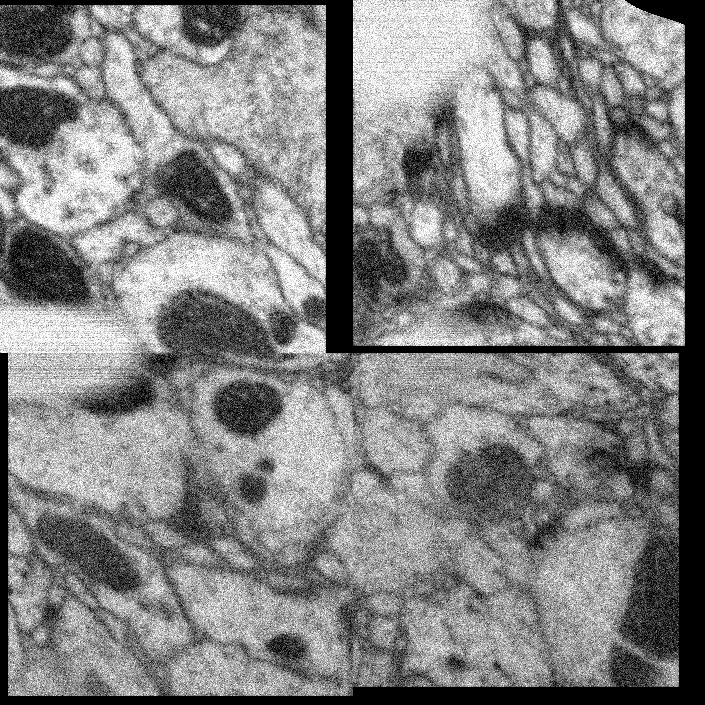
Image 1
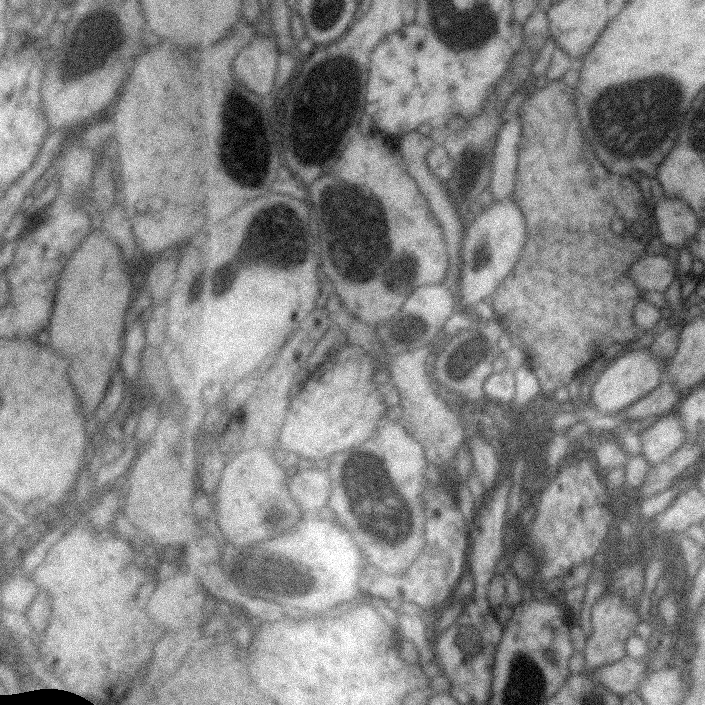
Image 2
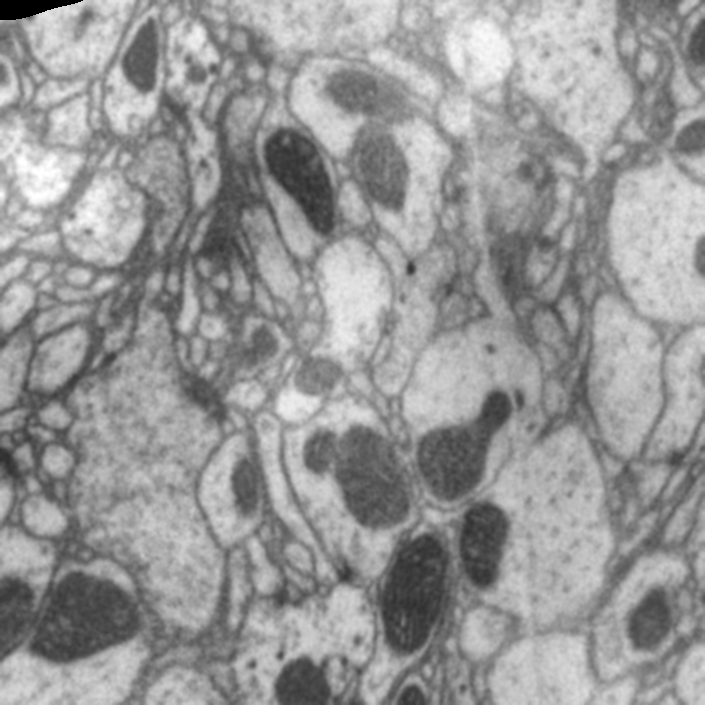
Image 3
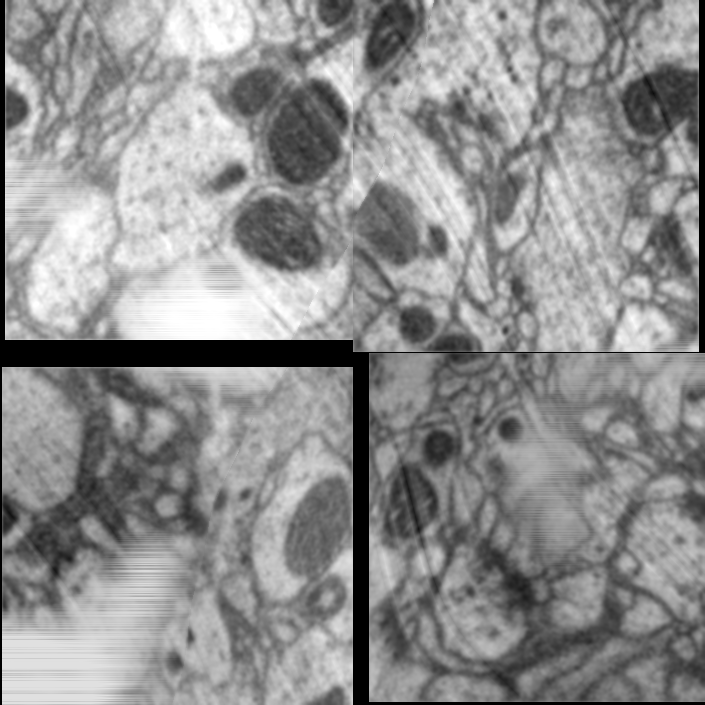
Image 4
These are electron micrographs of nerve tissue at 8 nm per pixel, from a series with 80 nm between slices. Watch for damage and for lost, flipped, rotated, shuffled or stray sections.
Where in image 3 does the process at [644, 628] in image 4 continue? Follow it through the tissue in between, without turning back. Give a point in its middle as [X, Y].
[66, 126]

